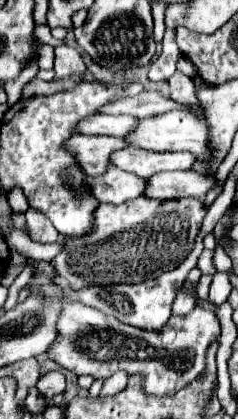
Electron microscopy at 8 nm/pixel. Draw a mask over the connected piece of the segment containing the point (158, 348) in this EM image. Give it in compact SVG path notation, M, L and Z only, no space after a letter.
M65 300L63 314L59 318L57 328L59 328L59 336L57 336L55 348L47 350L51 360L55 360L63 368L75 372L77 376L89 374L95 380L107 380L115 372L125 370L127 376L141 376L143 392L149 396L173 396L175 392L185 388L189 382L193 382L205 370L205 352L207 352L209 344L221 336L217 316L211 310L205 310L201 306L195 306L195 310L185 316L171 316L169 322L165 324L165 328L161 328L159 332L149 332L149 330L141 330L135 326L123 324L117 318L111 318L85 304Z

